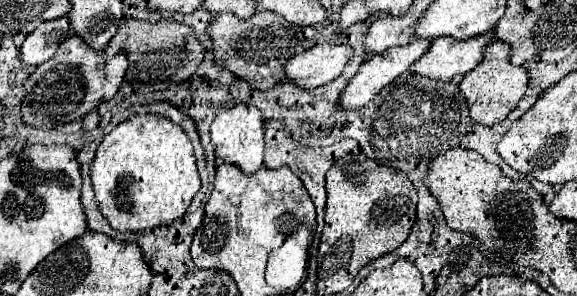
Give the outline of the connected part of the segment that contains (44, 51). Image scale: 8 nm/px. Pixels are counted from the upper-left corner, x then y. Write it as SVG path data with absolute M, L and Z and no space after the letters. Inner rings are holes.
M67 16L39 24L39 28L35 28L21 46L23 64L39 66L41 62L53 58L55 50L69 34L71 34L71 22L67 20Z

